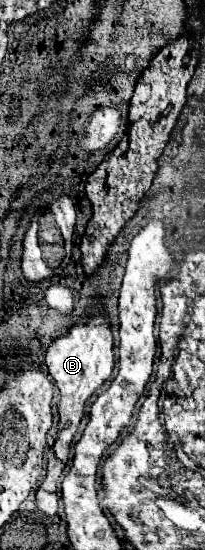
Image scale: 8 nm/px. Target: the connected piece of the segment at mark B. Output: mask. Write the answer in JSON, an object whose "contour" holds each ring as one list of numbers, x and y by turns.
{"contour":[[93,306,89,310,89,320,83,326,71,328,65,336,57,338,47,348,45,364,49,368,49,374,53,376,59,392,61,392,61,400,59,400,59,440,63,440,65,446,69,446,73,442,77,428,79,428,79,422,85,414,85,402,113,374,113,366,115,366,115,362,113,362,113,336,111,336,111,330,109,330,107,314,99,306]]}

